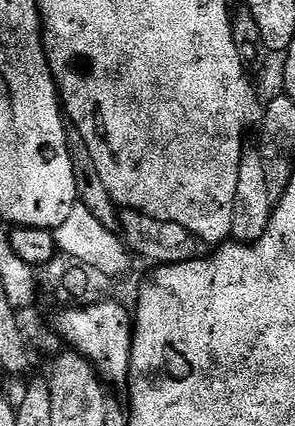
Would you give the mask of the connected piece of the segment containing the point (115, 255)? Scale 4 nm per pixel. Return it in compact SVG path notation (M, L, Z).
M78 203L71 209L69 217L63 221L63 224L54 228L54 244L56 248L65 253L55 255L48 265L38 272L38 282L42 288L49 287L58 290L68 269L75 266L75 262L83 264L90 270L98 271L99 274L107 277L117 277L128 271L132 254L126 247L124 240L114 231L107 229L96 220L95 215L91 213L86 206Z

